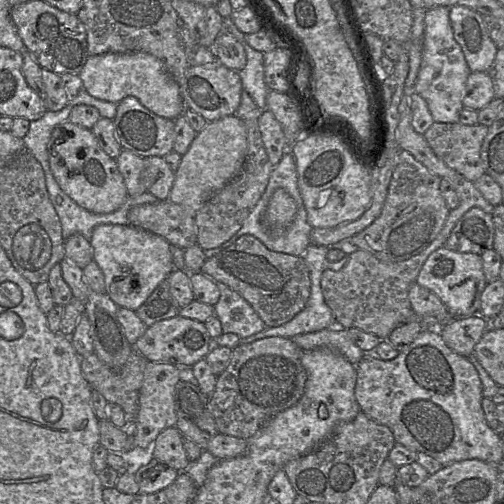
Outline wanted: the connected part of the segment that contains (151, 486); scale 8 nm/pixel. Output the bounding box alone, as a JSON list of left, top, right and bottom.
[135,458,179,493]

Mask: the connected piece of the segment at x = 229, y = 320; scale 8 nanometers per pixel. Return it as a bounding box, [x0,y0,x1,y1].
[213,282,267,339]

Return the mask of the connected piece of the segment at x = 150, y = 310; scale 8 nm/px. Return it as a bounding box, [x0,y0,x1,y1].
[135,278,179,326]

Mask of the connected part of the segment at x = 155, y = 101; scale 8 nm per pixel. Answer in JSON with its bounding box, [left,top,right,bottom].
[78,52,186,120]

